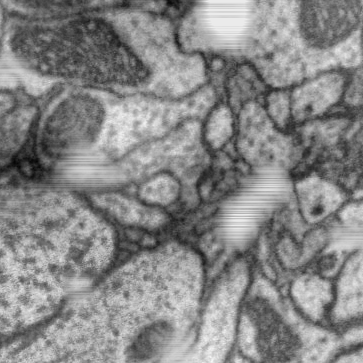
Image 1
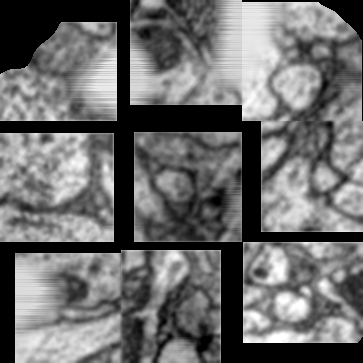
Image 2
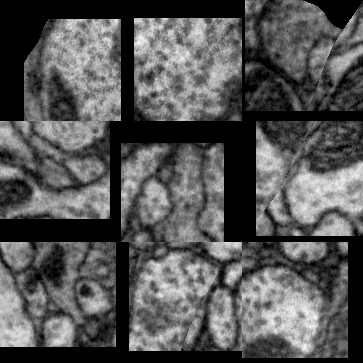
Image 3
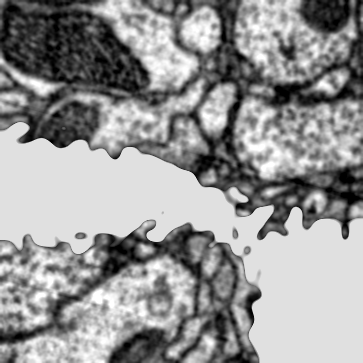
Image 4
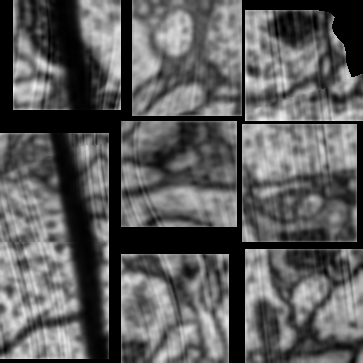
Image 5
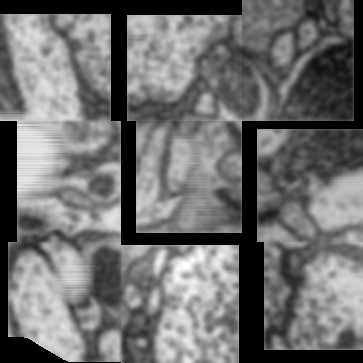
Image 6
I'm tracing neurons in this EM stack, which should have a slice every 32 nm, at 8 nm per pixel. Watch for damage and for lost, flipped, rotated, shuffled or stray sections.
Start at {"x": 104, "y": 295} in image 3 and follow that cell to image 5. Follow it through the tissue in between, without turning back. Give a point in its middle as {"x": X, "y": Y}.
{"x": 308, "y": 208}

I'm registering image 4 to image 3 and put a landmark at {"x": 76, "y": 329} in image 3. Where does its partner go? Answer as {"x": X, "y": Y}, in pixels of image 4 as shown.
{"x": 352, "y": 201}

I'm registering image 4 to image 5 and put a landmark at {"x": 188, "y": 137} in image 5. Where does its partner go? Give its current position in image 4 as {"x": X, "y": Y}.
{"x": 211, "y": 151}

